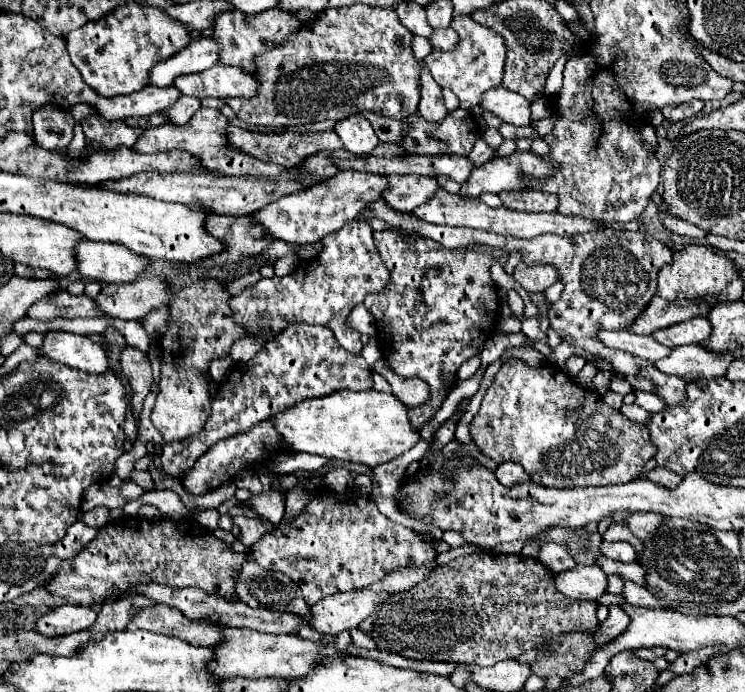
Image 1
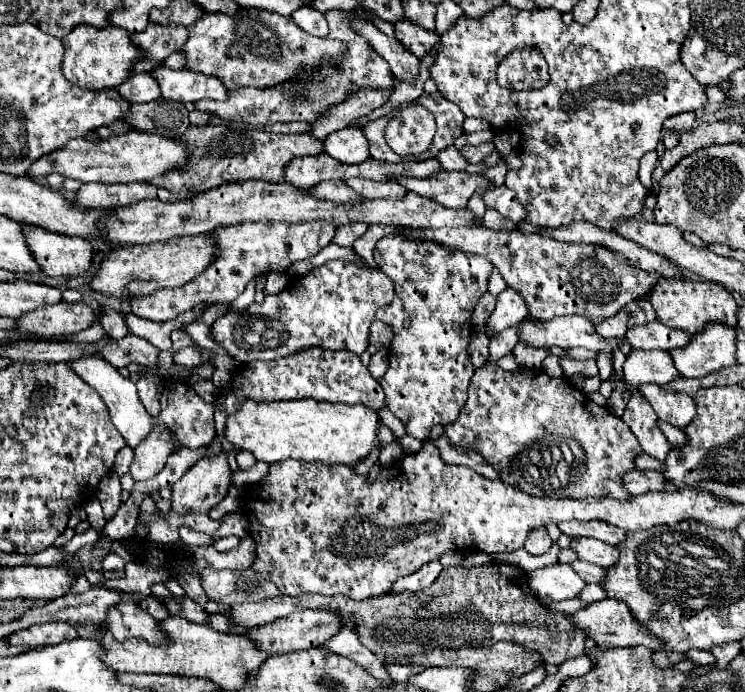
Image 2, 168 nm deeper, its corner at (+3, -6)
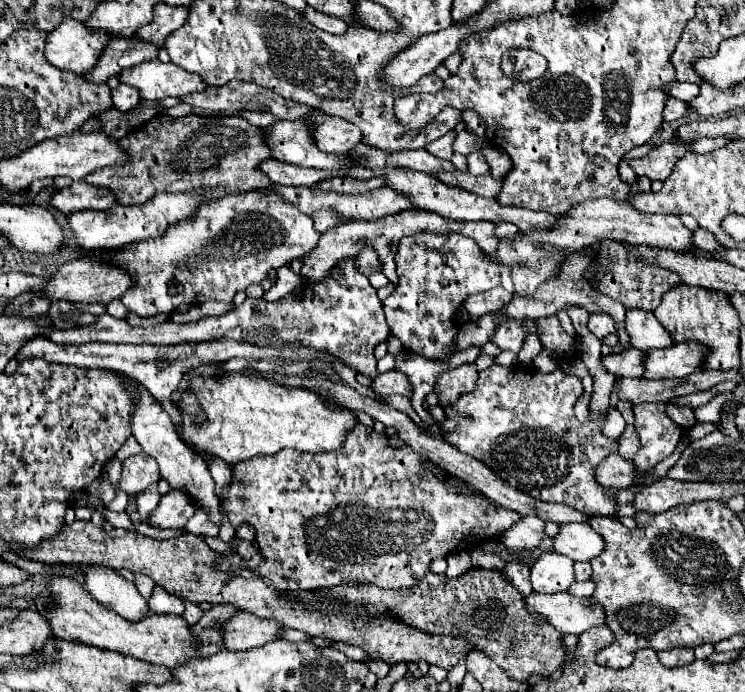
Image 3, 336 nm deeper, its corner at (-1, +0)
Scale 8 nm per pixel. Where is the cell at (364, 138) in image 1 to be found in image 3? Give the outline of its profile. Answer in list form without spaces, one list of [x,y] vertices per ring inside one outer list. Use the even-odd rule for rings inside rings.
[[[314,109],[310,113],[310,123],[314,143],[320,151],[346,155],[352,147],[356,147],[362,141],[360,129],[340,117],[332,117]]]

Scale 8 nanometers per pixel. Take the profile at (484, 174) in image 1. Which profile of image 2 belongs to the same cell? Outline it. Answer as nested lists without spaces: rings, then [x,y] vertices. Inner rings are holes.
[[[444,171],[440,173],[440,177],[426,177],[426,179],[398,177],[396,181],[404,185],[408,191],[418,193],[422,197],[430,197],[446,207],[452,207],[452,205],[466,207],[474,191],[492,187],[488,177],[466,173],[466,171],[450,171],[450,173]]]

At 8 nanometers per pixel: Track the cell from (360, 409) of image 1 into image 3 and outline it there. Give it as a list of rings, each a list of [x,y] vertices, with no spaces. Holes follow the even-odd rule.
[[[240,371],[222,373],[222,377],[194,377],[190,391],[208,419],[200,427],[200,423],[192,423],[188,413],[182,413],[180,439],[196,453],[218,455],[232,465],[254,455],[274,455],[286,447],[306,453],[334,451],[344,443],[346,431],[358,423],[350,409],[330,409],[316,393],[268,377],[264,379],[260,373],[250,375],[248,371]]]

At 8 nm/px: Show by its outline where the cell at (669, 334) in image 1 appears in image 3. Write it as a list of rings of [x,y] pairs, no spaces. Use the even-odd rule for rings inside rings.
[[[628,309],[624,323],[626,323],[626,331],[630,335],[632,347],[636,347],[640,351],[650,351],[656,347],[672,345],[672,339],[668,339],[668,331],[664,331],[664,327],[660,327],[660,321],[654,317],[652,311]]]

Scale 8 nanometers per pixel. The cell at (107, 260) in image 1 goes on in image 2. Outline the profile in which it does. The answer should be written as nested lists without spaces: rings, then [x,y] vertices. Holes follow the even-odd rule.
[[[26,227],[28,245],[40,261],[44,275],[76,277],[84,275],[92,265],[92,245],[80,237],[64,237],[44,229]]]

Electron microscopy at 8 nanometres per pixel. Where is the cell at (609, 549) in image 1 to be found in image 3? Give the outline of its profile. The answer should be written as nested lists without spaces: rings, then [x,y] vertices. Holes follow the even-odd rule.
[[[562,523],[560,533],[552,539],[552,549],[560,555],[570,557],[572,561],[590,561],[592,557],[600,555],[600,551],[604,549],[604,541],[588,523]]]

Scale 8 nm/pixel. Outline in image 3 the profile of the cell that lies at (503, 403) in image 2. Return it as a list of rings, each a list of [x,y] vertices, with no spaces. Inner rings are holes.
[[[492,365],[480,371],[476,383],[478,387],[474,391],[460,395],[460,399],[444,407],[446,419],[440,423],[444,441],[488,465],[502,481],[534,499],[542,499],[546,503],[562,503],[588,515],[616,515],[616,499],[608,499],[604,493],[606,489],[594,483],[596,463],[600,463],[616,443],[602,435],[606,419],[588,419],[584,425],[576,419],[574,403],[582,395],[582,383],[576,375],[568,375],[562,369],[544,375],[534,367]]]

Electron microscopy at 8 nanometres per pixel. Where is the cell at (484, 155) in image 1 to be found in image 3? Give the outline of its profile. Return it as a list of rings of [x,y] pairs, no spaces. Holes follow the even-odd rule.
[[[450,131],[448,135],[442,135],[440,139],[432,141],[426,145],[426,151],[440,157],[440,159],[450,159],[452,157],[452,141],[456,137],[456,131]]]

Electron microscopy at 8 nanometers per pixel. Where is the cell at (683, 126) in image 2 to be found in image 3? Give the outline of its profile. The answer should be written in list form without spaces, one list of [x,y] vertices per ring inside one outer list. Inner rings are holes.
[[[670,97],[670,99],[666,99],[666,101],[668,101],[668,103],[664,105],[664,111],[662,111],[664,121],[678,121],[678,119],[682,119],[684,113],[688,111],[680,99],[672,99],[672,97]]]

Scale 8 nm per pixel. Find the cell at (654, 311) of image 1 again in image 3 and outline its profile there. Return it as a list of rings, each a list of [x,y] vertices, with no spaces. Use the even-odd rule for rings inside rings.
[[[594,313],[594,315],[590,315],[588,329],[590,329],[598,339],[604,339],[608,333],[616,331],[616,329],[614,329],[614,319],[608,317],[608,315],[604,315],[604,313]]]

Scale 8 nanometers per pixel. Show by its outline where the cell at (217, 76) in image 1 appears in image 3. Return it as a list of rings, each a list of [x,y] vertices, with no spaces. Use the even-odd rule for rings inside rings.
[[[158,59],[140,63],[120,73],[120,83],[138,89],[142,101],[160,101],[162,97],[184,97],[194,91],[202,91],[204,83],[196,75],[180,69],[174,63],[162,63]]]

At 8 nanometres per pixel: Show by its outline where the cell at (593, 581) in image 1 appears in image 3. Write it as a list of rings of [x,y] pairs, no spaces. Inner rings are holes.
[[[554,551],[542,553],[542,557],[530,569],[530,583],[536,593],[552,595],[568,591],[572,581],[574,581],[574,561]]]

